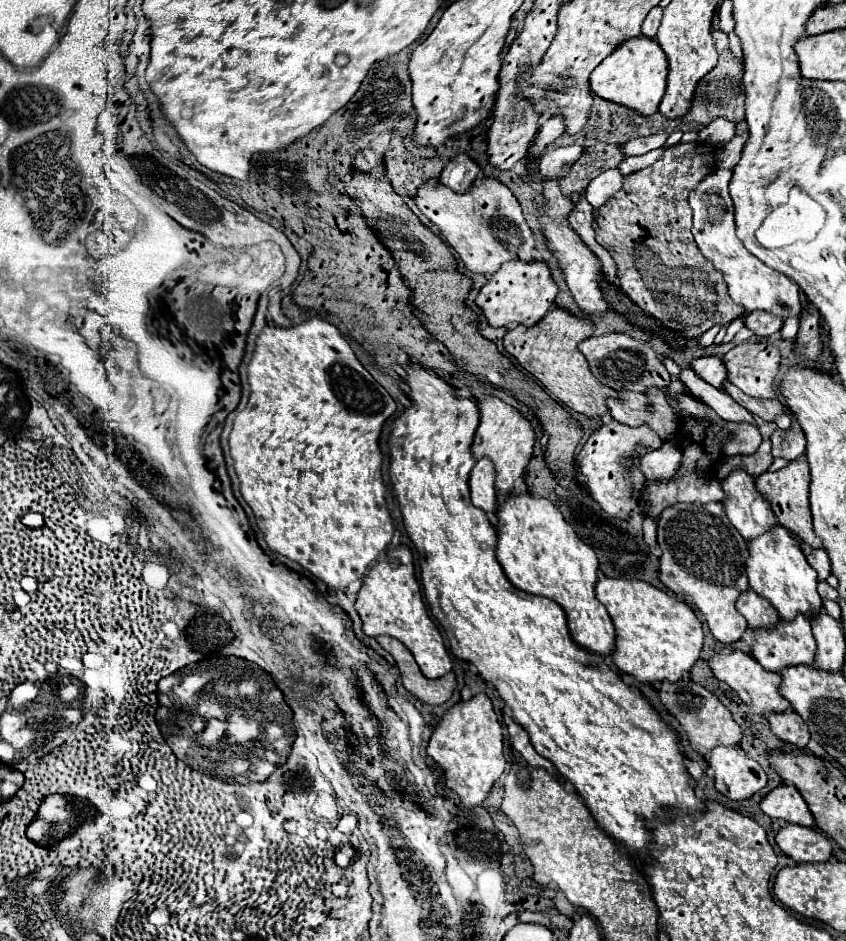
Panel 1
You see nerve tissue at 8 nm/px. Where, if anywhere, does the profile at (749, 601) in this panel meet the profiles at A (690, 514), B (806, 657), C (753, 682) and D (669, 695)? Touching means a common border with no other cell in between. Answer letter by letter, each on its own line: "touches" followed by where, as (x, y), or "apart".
A: touches (738, 610)
B: touches (767, 627)
C: apart
D: apart

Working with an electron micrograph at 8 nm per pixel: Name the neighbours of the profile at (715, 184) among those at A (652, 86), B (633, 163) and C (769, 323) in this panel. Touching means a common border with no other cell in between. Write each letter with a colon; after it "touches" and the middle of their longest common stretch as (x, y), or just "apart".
A: apart
B: apart
C: touches (767, 311)

